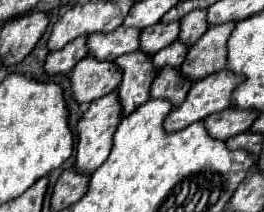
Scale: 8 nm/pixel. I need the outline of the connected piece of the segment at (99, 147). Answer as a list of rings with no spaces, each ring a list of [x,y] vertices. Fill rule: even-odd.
[[[115,93],[95,99],[77,121],[77,159],[73,163],[77,173],[91,175],[109,157],[113,133],[121,119],[121,107],[117,103]]]

